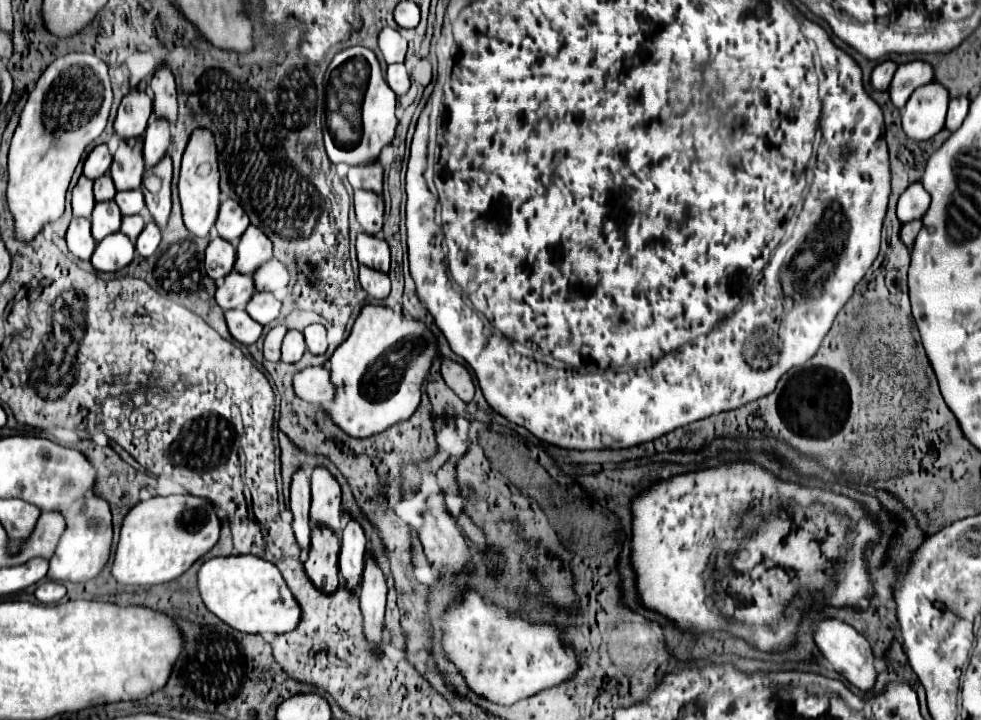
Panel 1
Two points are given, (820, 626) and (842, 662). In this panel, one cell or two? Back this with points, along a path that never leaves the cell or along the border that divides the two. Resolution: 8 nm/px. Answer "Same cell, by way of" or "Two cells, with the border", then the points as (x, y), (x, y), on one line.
Same cell, by way of (837, 644)

